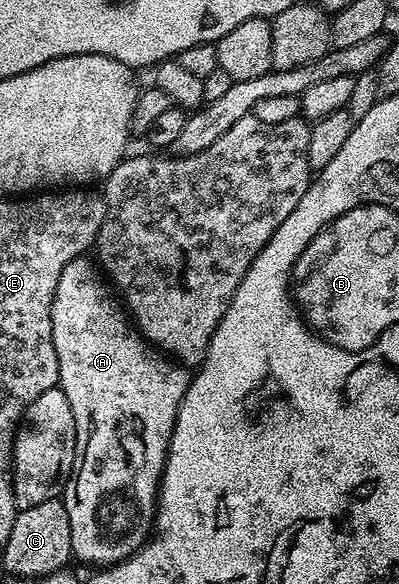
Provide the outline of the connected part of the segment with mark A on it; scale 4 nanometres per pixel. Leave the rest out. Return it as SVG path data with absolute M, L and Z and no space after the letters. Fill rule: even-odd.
M81 255L73 262L69 262L69 266L65 266L65 270L61 272L61 278L57 280L57 294L53 298L53 310L51 311L53 346L57 350L57 358L61 365L58 387L62 388L65 398L69 398L69 406L73 406L73 422L77 430L75 469L72 470L71 477L67 480L66 491L64 491L61 499L65 510L69 510L72 557L76 561L84 560L87 564L95 564L91 566L110 566L112 564L122 564L133 553L139 551L147 543L153 531L155 505L159 499L159 480L163 477L163 467L167 461L167 451L169 450L171 435L175 429L179 404L185 398L187 387L191 384L191 376L182 363L172 362L166 355L161 354L160 349L152 346L143 339L142 335L133 331L124 305L118 299L115 299L116 301L111 300L112 289L105 279L104 273L97 267L94 259L91 259L92 261L87 259L86 255Z

